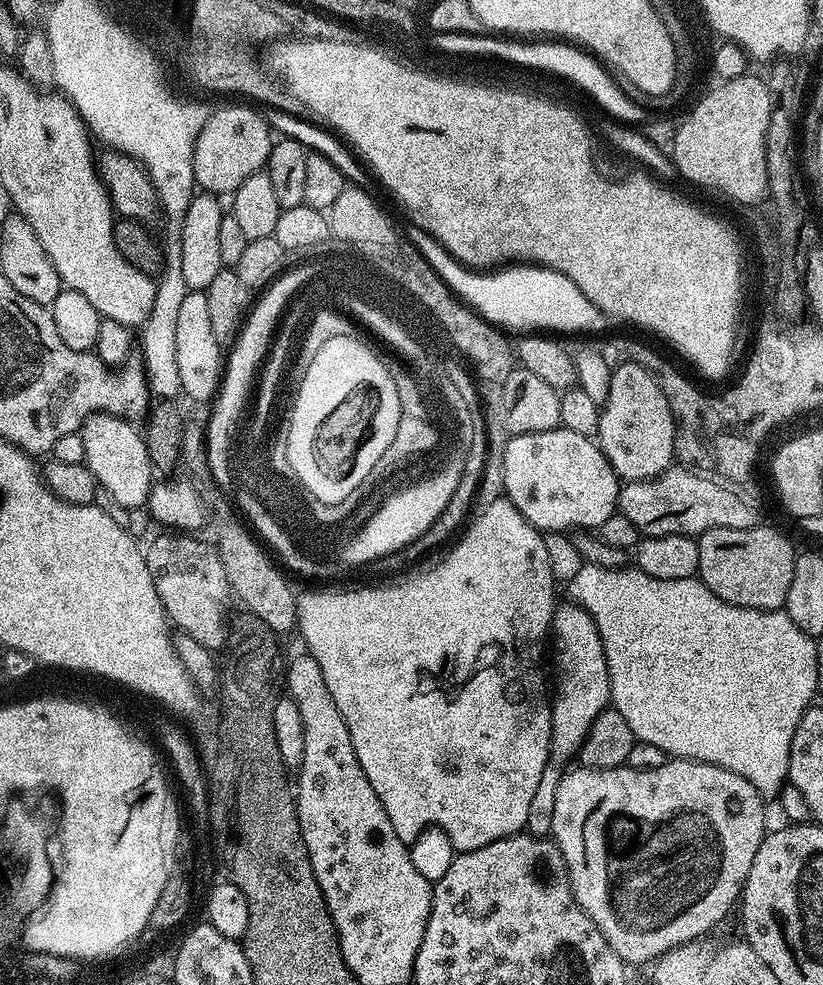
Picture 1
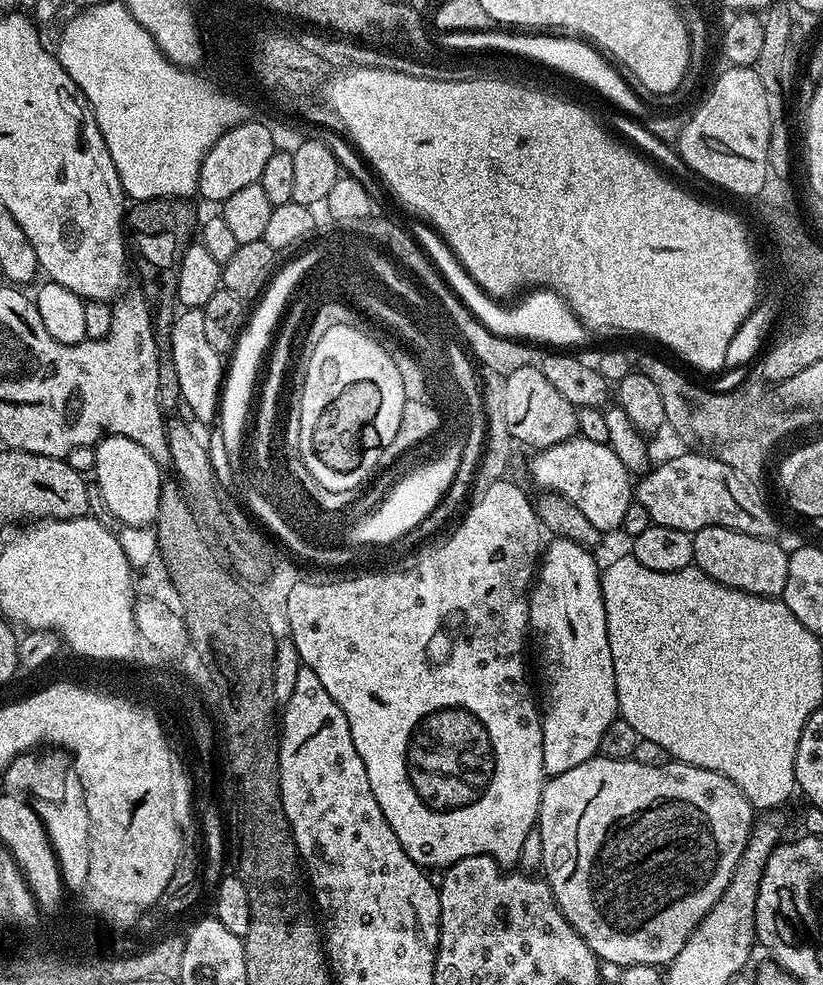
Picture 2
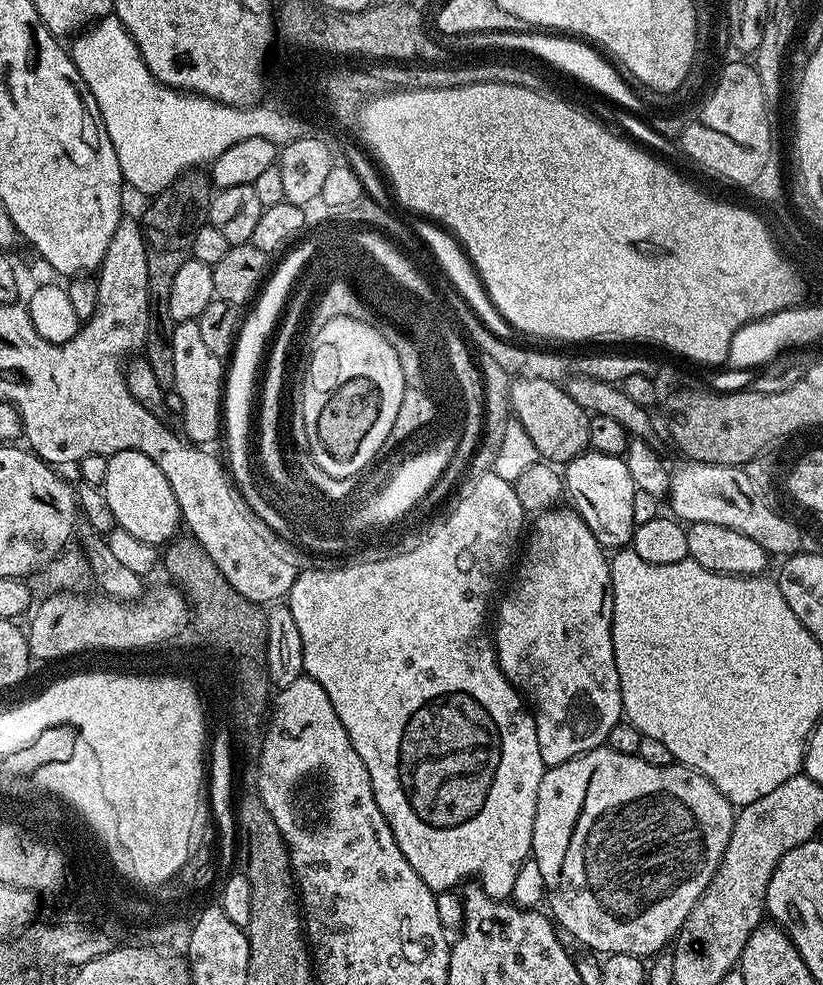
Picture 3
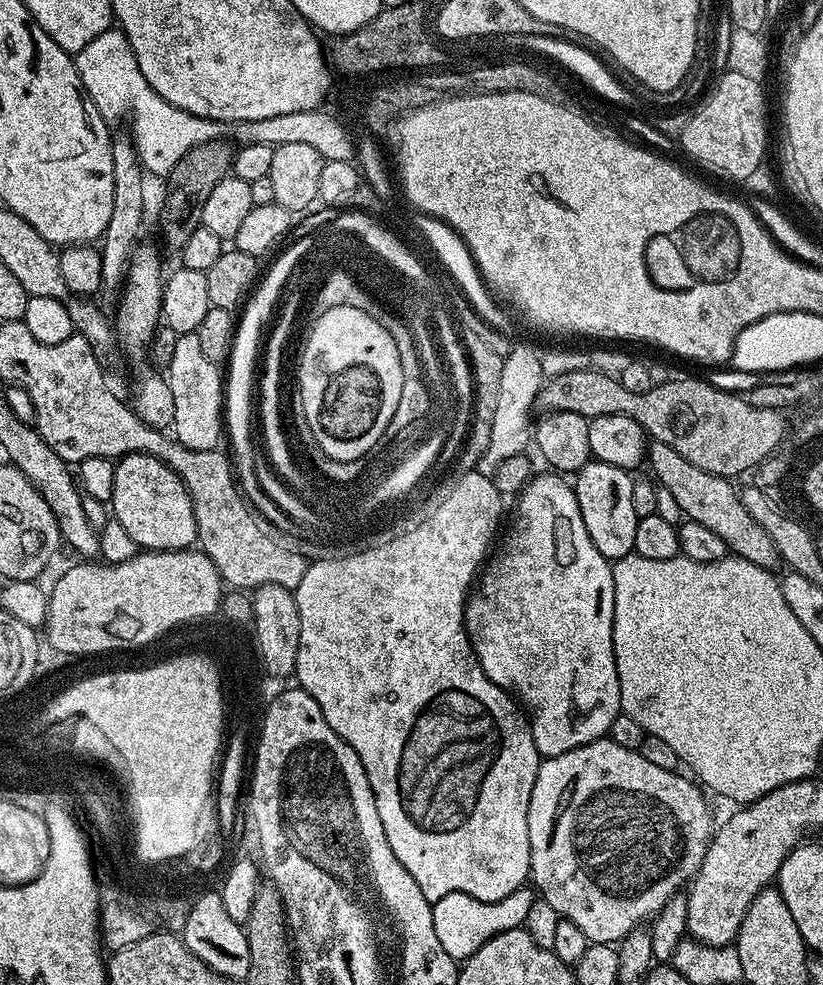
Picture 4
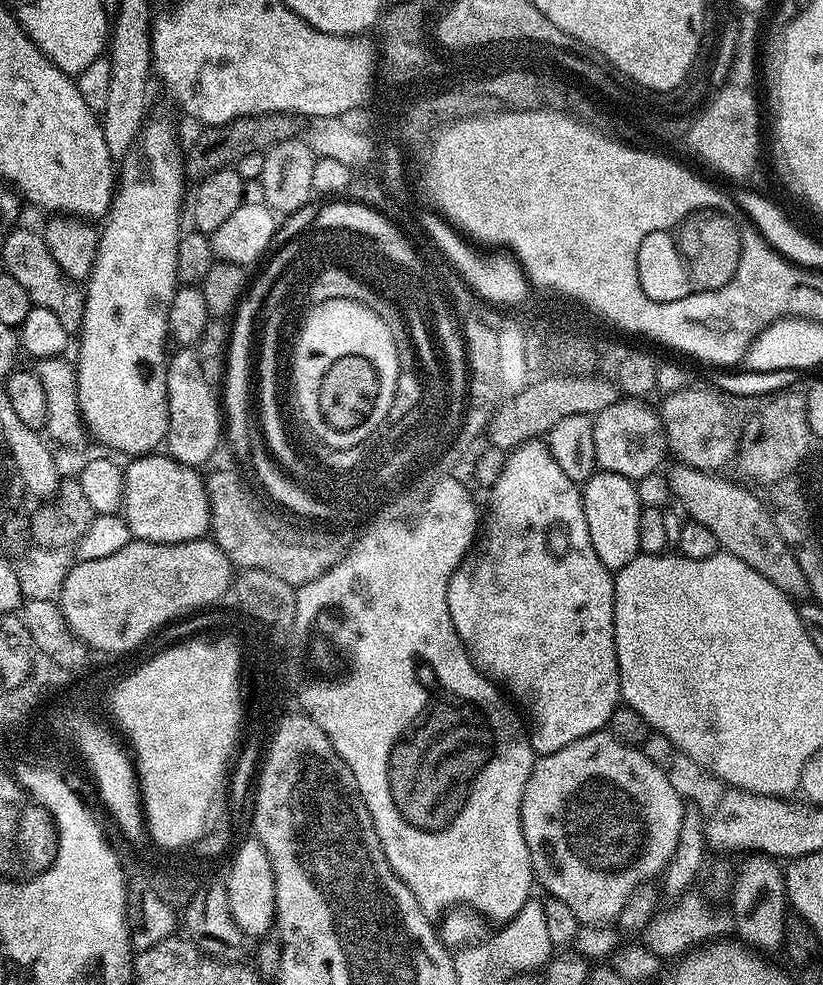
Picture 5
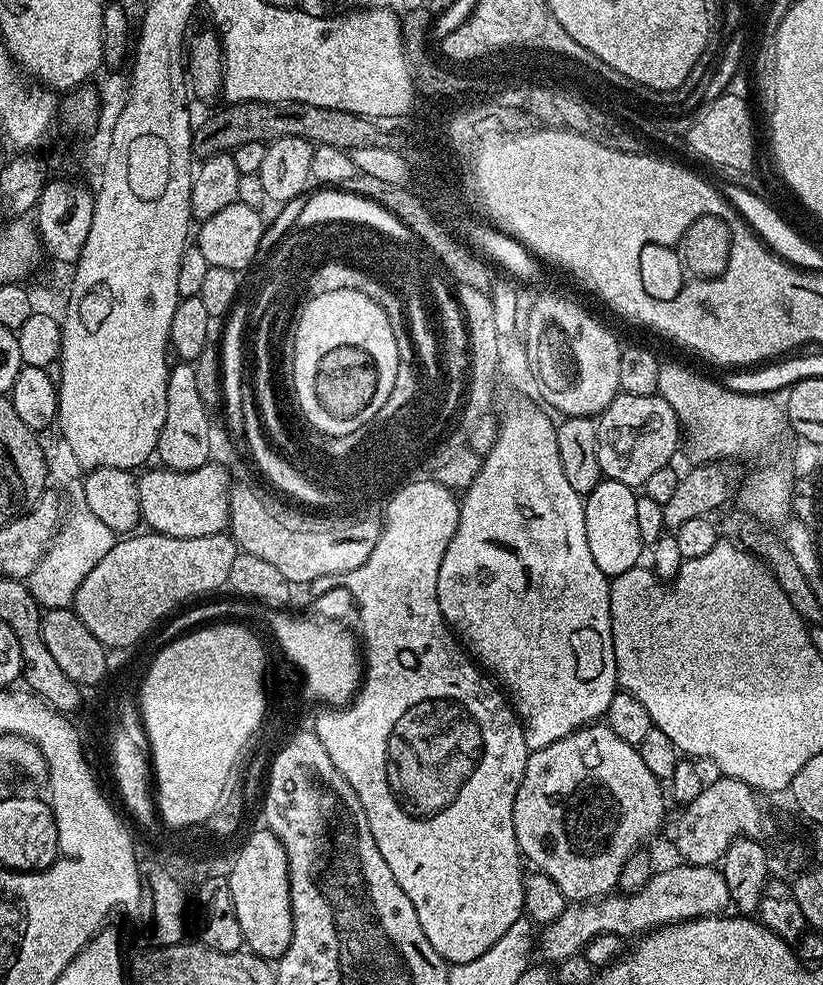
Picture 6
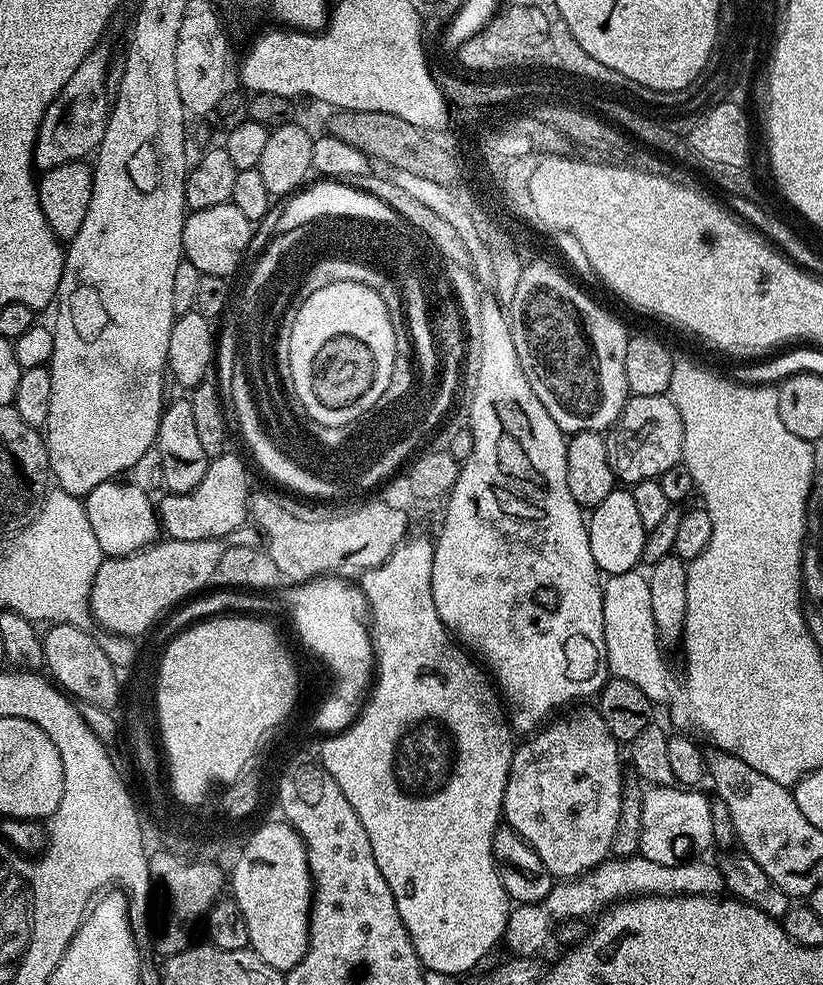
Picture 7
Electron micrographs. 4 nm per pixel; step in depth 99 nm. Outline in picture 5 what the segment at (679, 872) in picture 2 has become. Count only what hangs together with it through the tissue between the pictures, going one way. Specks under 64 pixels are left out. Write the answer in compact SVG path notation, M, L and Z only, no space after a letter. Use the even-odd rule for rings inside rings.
M607 730L595 732L586 738L578 738L578 742L570 742L570 746L562 746L562 750L554 750L550 754L539 757L532 765L530 778L526 782L526 790L522 794L520 821L522 834L526 838L526 846L530 850L533 877L538 881L539 887L541 884L548 891L546 893L549 897L560 899L570 906L581 925L607 925L617 919L619 912L626 906L627 900L636 890L645 887L655 876L657 879L664 872L678 845L678 834L681 833L685 805L679 792L670 784L667 771L654 766L654 762L650 762L650 758L646 758L639 747L624 744Z

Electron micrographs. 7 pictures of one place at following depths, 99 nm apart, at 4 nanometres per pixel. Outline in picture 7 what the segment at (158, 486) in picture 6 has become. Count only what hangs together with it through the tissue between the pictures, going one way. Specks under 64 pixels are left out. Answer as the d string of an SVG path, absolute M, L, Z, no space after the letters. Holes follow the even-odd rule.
M226 450L220 456L209 459L202 482L189 492L168 492L158 500L159 527L165 537L186 542L227 538L238 526L246 523L250 516L250 487L248 472L244 464Z

